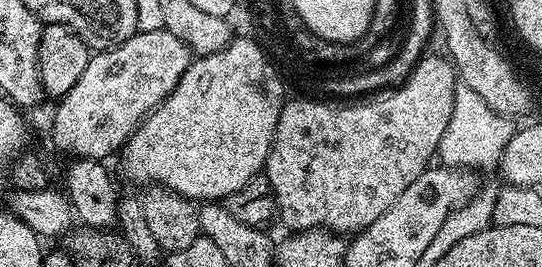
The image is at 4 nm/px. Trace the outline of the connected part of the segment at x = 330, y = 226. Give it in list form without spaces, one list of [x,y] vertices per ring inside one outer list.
[[[423,54],[406,80],[398,87],[384,88],[382,91],[377,91],[366,98],[356,99],[348,107],[332,108],[320,103],[293,104],[290,100],[287,100],[279,115],[273,146],[269,150],[269,158],[265,169],[267,181],[271,191],[275,194],[278,219],[280,221],[283,219],[288,224],[288,229],[296,232],[306,232],[308,228],[325,228],[329,232],[340,234],[348,234],[347,232],[358,234],[373,222],[377,222],[377,218],[381,218],[381,214],[385,214],[385,210],[389,210],[389,206],[393,206],[393,202],[397,202],[397,198],[401,198],[401,194],[405,194],[406,188],[413,186],[413,182],[417,182],[417,178],[421,178],[423,171],[436,159],[441,134],[445,134],[445,126],[449,126],[449,118],[453,114],[456,83],[455,65],[451,63],[446,55],[429,56],[429,54]]]

